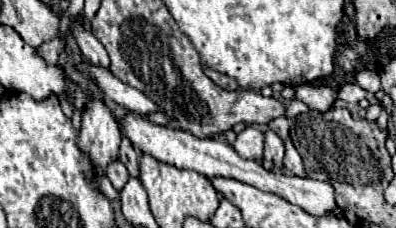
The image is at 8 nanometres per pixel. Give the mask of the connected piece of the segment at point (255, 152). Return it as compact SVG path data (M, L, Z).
M247 126L237 134L233 148L241 158L259 162L263 158L263 132L255 126Z

